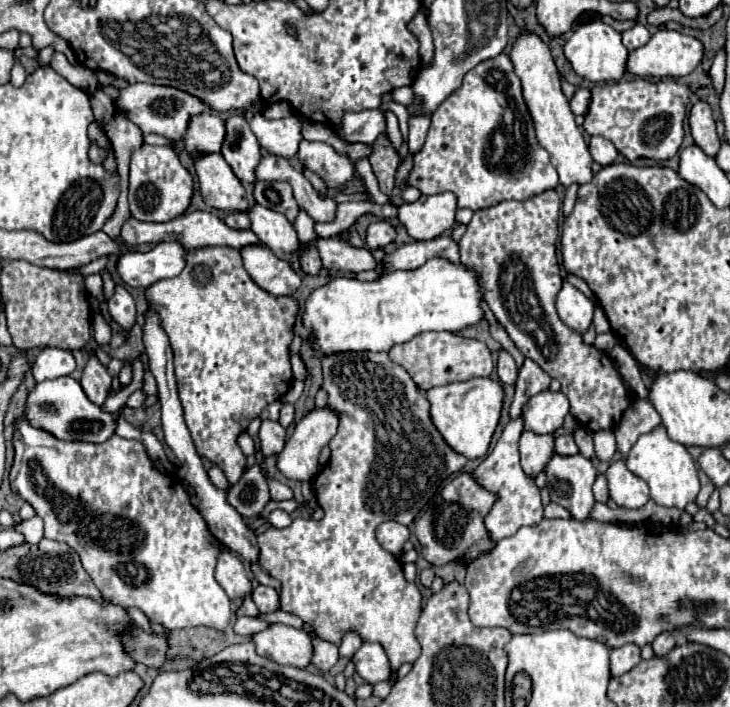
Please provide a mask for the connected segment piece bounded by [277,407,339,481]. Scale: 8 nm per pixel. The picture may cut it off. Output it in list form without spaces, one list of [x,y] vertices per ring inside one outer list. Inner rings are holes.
[[[315,409],[309,415],[305,415],[297,425],[293,435],[289,437],[289,441],[285,443],[285,449],[277,455],[277,469],[287,477],[287,479],[295,479],[295,481],[309,481],[311,477],[315,477],[317,473],[317,463],[319,463],[319,455],[321,449],[325,445],[329,445],[329,441],[333,439],[333,435],[337,433],[337,415],[329,409]]]

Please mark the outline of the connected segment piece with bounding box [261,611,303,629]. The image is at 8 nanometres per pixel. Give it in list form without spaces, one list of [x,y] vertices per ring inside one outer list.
[[[275,611],[271,615],[261,615],[261,619],[265,621],[271,621],[271,623],[283,623],[283,625],[291,625],[295,629],[303,629],[303,621],[291,613],[285,613],[285,611]]]

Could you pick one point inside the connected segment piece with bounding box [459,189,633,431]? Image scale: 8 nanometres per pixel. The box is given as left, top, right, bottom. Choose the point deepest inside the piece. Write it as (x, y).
(512, 244)

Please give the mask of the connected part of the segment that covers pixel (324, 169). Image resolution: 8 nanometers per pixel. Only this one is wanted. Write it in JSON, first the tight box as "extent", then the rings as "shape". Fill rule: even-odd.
{"extent":[299,139,353,191],"shape":[[[303,139],[299,143],[299,161],[315,171],[325,183],[327,189],[333,191],[335,187],[353,179],[353,163],[347,155],[337,153],[331,145],[319,141]]]}

